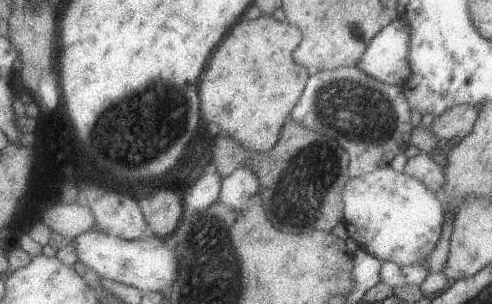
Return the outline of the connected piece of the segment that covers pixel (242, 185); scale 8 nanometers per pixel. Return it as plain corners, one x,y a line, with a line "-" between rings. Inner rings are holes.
242,166
230,177
224,178
221,201
227,203
233,210
244,211
251,208
252,198
260,194
259,175
249,167

